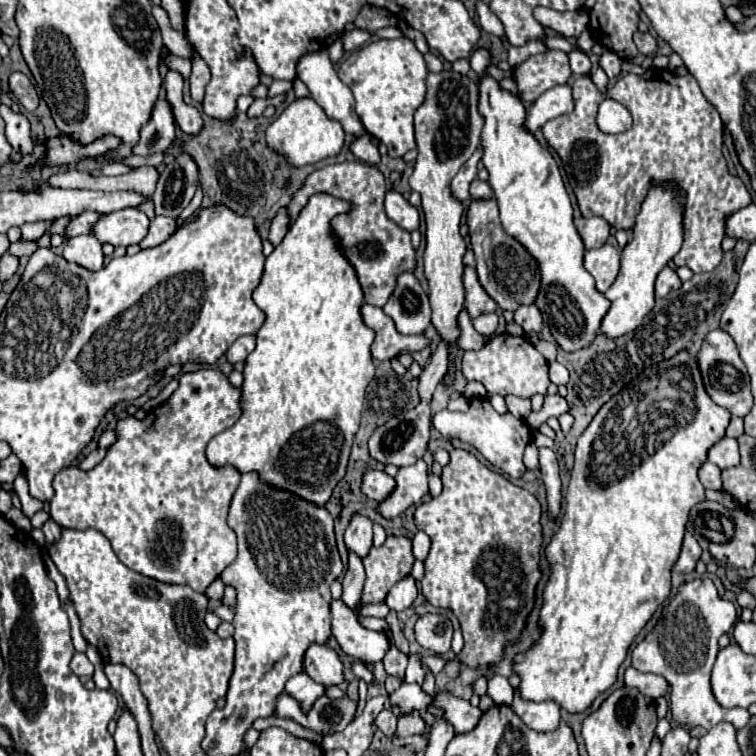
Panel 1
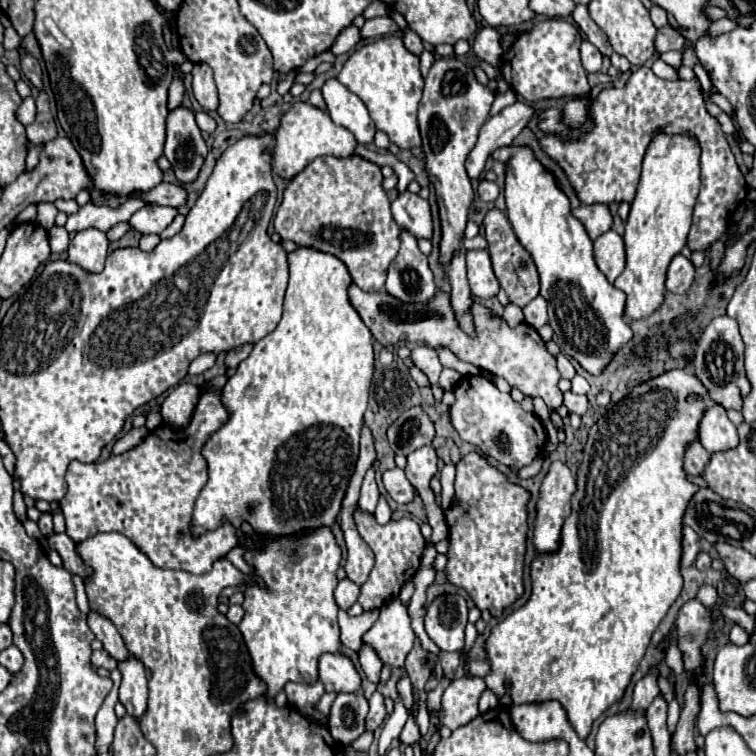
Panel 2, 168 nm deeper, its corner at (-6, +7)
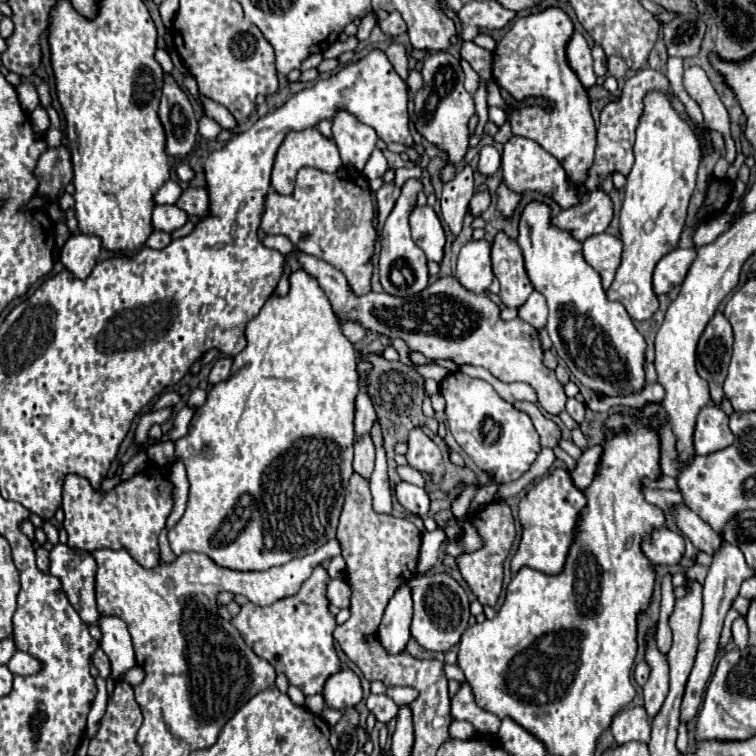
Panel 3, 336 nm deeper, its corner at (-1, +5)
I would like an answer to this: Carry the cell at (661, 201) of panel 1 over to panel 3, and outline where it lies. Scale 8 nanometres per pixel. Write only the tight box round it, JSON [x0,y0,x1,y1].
[607,90,701,322]

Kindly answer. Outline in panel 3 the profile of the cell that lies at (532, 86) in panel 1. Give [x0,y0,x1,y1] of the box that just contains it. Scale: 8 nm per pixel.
[493,6,595,198]

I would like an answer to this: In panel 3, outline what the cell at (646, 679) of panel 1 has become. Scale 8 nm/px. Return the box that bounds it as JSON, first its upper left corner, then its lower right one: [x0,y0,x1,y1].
[611,706,651,746]

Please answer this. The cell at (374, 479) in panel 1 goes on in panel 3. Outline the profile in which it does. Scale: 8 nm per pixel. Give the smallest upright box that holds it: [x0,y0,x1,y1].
[397,482,429,516]

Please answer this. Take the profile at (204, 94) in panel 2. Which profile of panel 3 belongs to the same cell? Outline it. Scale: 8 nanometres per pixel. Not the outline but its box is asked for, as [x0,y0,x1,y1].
[201,96,237,128]

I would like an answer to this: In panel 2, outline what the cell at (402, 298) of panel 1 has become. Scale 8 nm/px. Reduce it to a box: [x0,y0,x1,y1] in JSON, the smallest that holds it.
[386,230,434,304]

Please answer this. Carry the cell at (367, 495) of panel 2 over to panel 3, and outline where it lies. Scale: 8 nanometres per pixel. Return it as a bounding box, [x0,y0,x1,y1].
[353,434,375,478]

